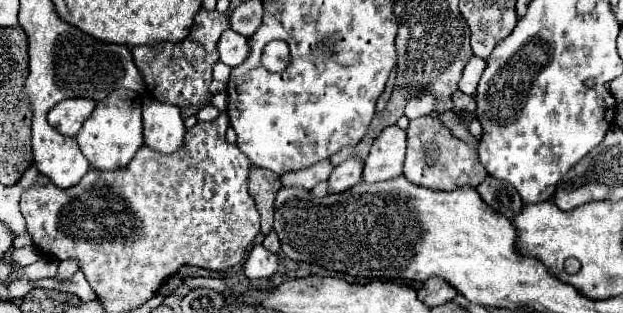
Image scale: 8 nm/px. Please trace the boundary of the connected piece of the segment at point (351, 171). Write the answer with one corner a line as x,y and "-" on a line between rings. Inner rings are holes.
349,157
341,165
337,165
329,177
329,193
345,191
347,187
353,187
363,177
363,161
357,157

